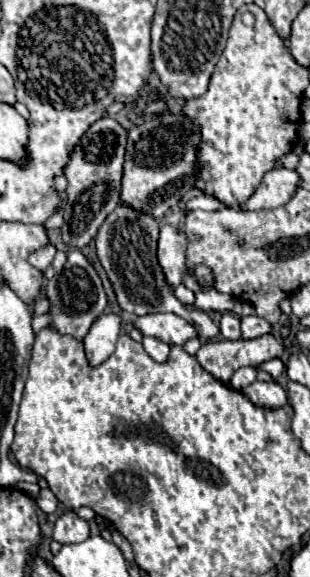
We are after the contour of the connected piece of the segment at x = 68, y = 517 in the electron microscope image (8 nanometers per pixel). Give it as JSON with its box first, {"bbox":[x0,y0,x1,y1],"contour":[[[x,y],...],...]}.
{"bbox":[52,512,90,544],"contour":[[[66,512],[56,520],[54,532],[52,532],[52,540],[56,540],[58,544],[76,544],[76,542],[84,542],[90,536],[88,530],[88,522],[78,518],[74,512]]]}

